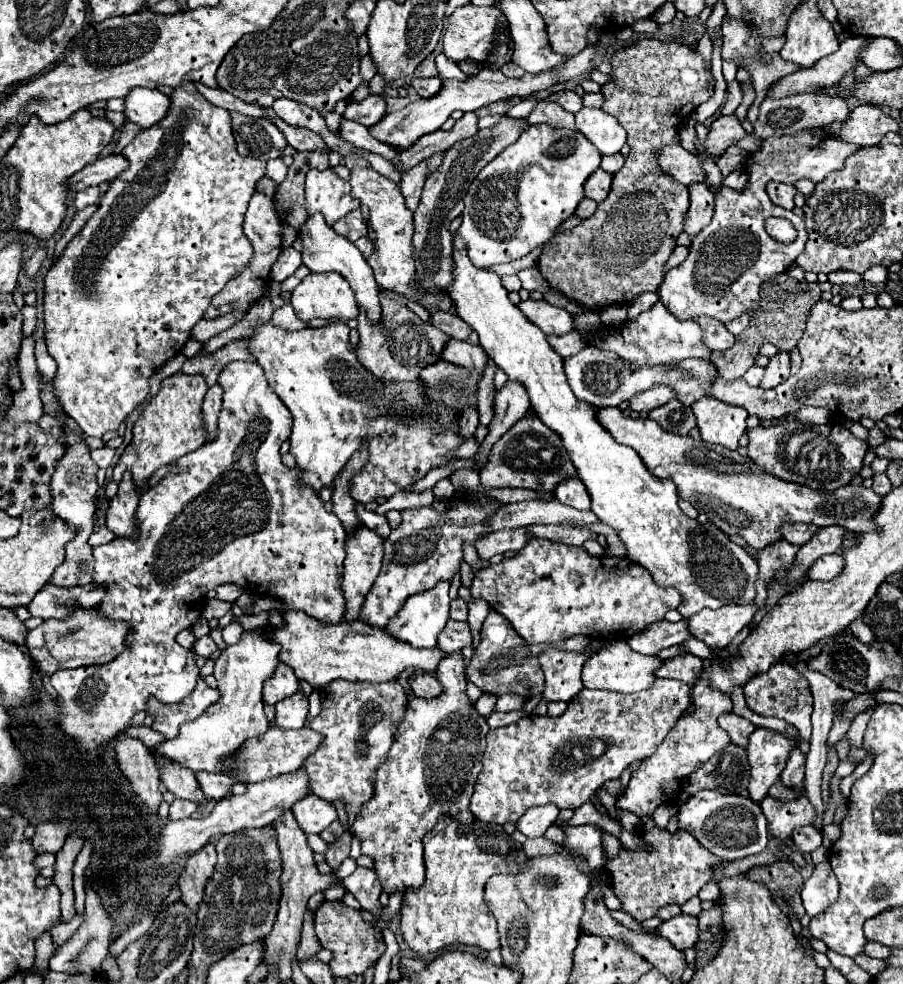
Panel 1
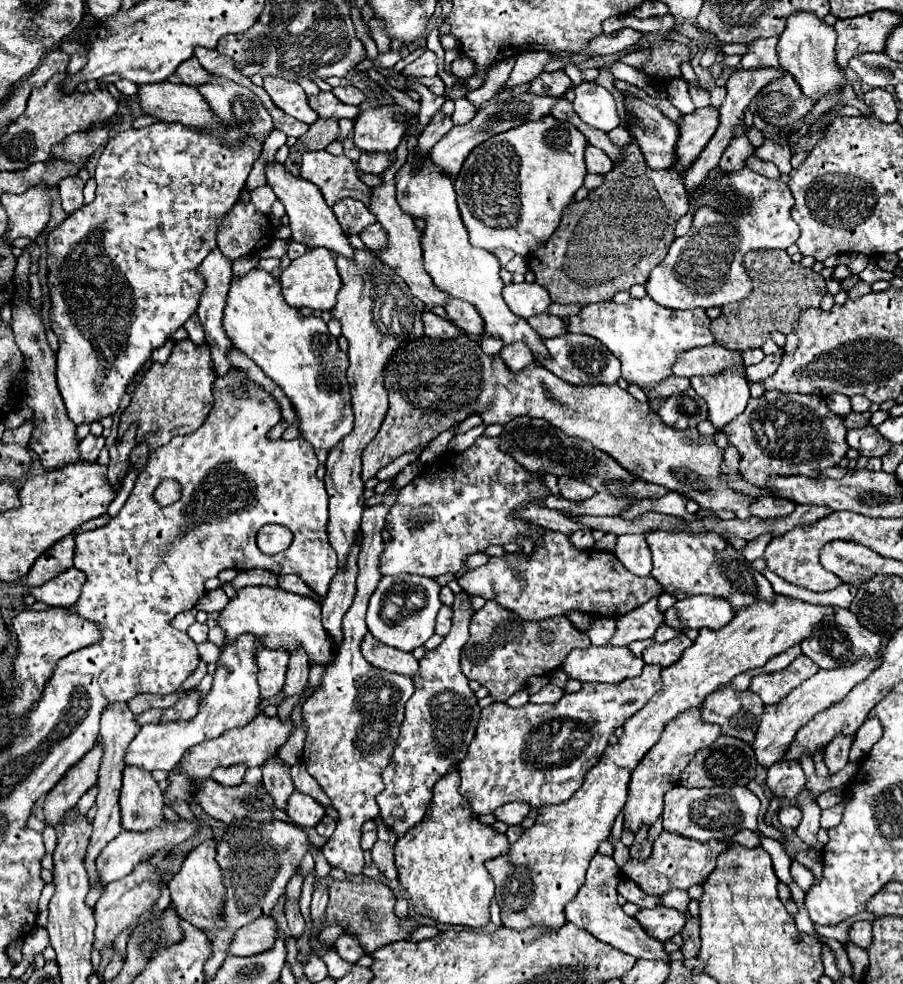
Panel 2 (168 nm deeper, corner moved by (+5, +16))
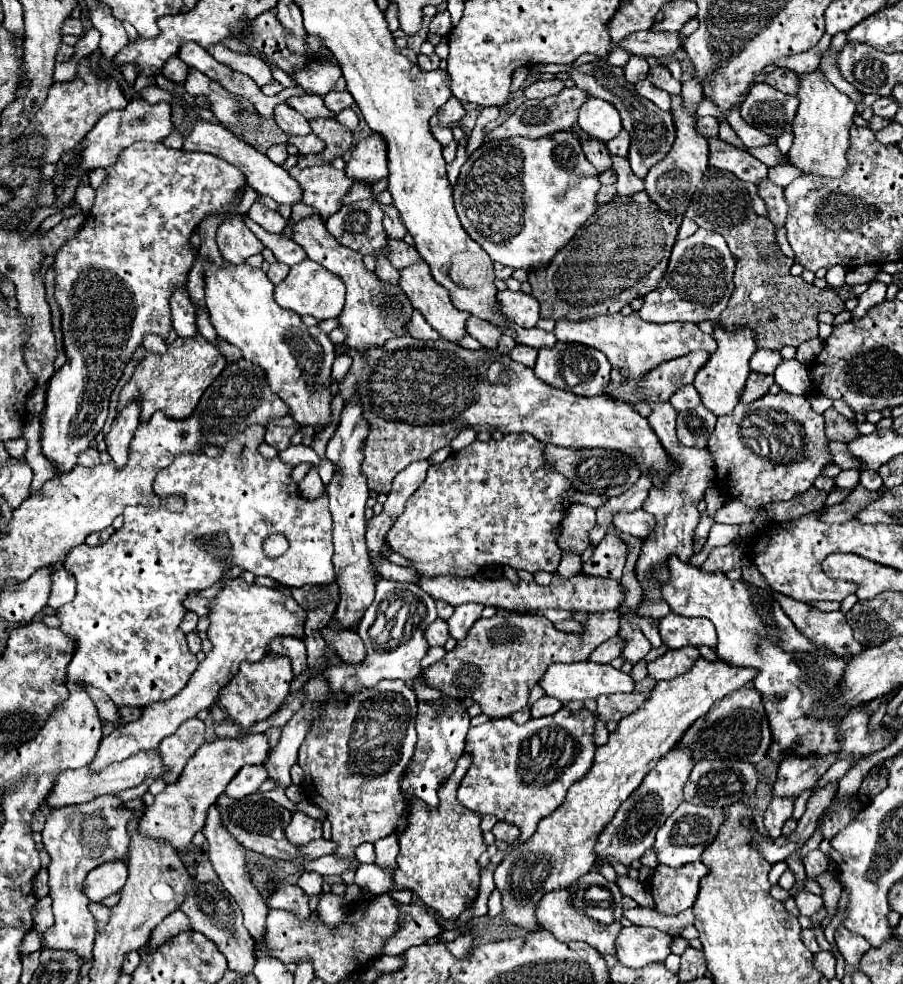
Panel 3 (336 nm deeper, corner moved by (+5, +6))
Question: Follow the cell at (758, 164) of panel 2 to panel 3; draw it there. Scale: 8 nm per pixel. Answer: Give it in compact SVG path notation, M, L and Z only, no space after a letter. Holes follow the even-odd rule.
M707 138L707 144L709 144L709 166L729 170L739 180L753 184L759 184L761 180L767 178L767 166L749 152L729 146L719 138Z

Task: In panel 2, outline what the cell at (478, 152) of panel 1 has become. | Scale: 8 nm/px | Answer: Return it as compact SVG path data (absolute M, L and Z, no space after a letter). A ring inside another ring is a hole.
M519 94L519 96L513 96L513 98L507 98L507 100L491 100L489 104L485 104L471 122L467 124L461 124L461 126L453 126L441 140L437 146L433 146L433 150L429 152L429 158L435 166L439 166L451 180L457 178L465 158L471 154L471 150L475 146L479 146L481 142L485 142L487 138L499 134L499 132L505 132L505 130L511 130L515 126L521 126L523 122L529 122L529 120L537 120L545 114L549 114L551 106L555 104L557 98L551 98L551 96L533 96L533 94Z

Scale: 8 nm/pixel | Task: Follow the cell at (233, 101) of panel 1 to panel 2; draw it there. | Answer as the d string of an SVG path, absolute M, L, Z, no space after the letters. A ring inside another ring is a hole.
M197 58L185 60L185 64L181 64L181 68L177 68L177 76L183 84L189 84L195 88L199 88L201 84L207 84L211 78L211 74L199 64Z

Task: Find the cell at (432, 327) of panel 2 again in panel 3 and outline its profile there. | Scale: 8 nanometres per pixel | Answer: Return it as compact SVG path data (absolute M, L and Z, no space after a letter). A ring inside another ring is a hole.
M413 310L411 320L409 320L409 324L407 324L407 332L409 332L413 338L417 338L417 340L439 340L439 338L441 338L441 336L425 322L425 318L423 318L423 314L421 314L419 310Z

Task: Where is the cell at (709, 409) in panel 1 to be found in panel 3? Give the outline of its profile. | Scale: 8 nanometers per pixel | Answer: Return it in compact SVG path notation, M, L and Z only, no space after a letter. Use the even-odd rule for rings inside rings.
M715 324L713 338L717 342L717 350L709 356L705 366L697 372L693 386L697 388L705 408L709 408L715 416L725 416L731 414L731 410L739 404L739 394L745 386L745 380L749 376L749 360L757 352L757 342L755 342L755 330L749 326L741 326L735 330L727 330L721 324Z

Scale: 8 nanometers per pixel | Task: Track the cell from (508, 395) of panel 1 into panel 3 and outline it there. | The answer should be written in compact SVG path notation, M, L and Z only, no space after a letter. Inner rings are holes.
M515 346L513 348L513 352L509 354L515 362L521 362L521 364L525 364L525 366L529 366L529 368L533 368L533 362L535 362L535 358L537 358L537 350L535 348L531 348L531 346Z

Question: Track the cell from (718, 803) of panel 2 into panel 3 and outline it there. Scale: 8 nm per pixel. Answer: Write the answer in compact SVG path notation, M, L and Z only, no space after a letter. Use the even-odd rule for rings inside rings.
M683 802L657 830L657 840L653 844L653 852L657 854L659 864L665 866L685 866L689 862L697 862L703 854L703 850L713 842L717 836L719 826L723 824L725 814L723 808L711 808L711 806L695 806L689 802Z

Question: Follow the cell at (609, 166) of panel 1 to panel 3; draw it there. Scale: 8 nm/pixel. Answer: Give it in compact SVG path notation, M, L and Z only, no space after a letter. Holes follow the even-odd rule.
M621 130L613 140L607 142L609 146L609 152L615 154L615 156L627 156L629 152L629 134L625 130Z

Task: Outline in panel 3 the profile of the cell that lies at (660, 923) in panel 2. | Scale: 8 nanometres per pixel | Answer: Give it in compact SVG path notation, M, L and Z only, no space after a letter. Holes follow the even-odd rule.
M629 926L621 928L617 940L615 940L615 958L619 964L627 968L643 968L651 962L661 962L671 954L671 936L657 930L657 928L645 928L645 926Z

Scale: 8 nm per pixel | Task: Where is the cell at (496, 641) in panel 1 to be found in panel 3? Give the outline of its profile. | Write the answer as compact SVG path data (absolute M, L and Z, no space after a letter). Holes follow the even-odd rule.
M619 610L587 614L583 632L559 632L539 614L511 614L479 618L457 646L439 662L421 672L423 682L449 698L471 698L489 718L507 718L527 706L529 690L539 682L549 664L585 662L593 648L613 638L619 630Z

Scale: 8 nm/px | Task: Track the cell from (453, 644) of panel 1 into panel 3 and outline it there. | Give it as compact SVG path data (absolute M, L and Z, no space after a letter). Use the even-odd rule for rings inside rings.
M437 618L433 624L425 628L425 640L429 642L429 646L443 646L447 638L449 638L449 628L447 622L441 618Z

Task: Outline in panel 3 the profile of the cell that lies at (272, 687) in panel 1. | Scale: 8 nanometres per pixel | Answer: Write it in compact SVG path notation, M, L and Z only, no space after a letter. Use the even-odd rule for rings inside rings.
M265 654L259 662L243 662L237 676L225 686L225 690L219 692L217 706L227 712L227 716L241 726L241 734L247 734L249 728L265 718L269 718L273 712L281 708L289 694L289 684L293 680L293 670L289 658L281 654Z

